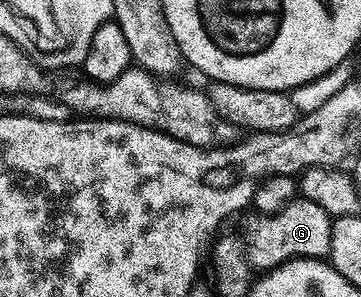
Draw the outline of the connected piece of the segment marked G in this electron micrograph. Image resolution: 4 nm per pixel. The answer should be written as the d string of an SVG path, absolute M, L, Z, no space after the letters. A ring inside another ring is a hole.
M297 196L285 204L281 210L273 214L252 212L247 215L244 222L244 246L242 253L248 260L248 265L253 271L267 272L289 262L292 258L318 258L321 260L329 257L328 249L332 243L332 217L326 210L314 204L312 200Z

